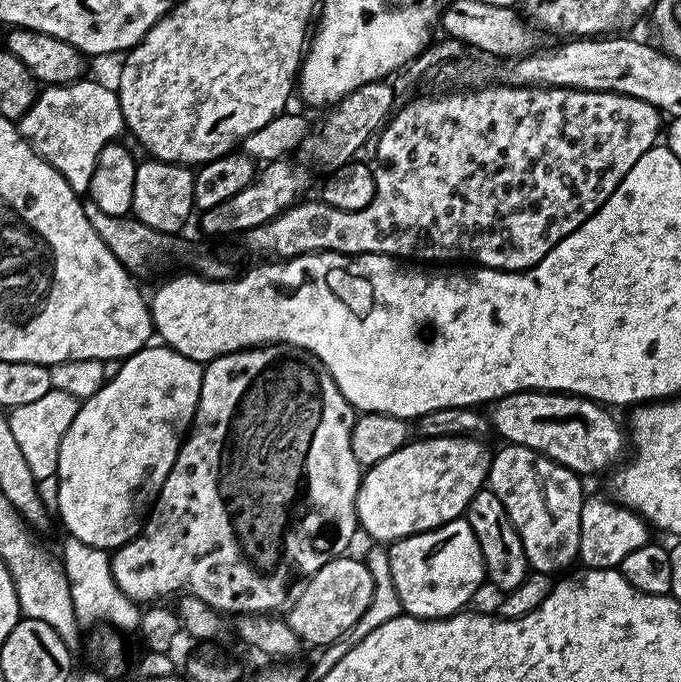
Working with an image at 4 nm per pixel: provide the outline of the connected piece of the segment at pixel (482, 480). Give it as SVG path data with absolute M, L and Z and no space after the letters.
M475 436L412 438L382 462L371 465L363 473L356 499L356 518L363 535L365 532L372 542L395 542L461 519L470 498L488 483L494 452L484 443Z

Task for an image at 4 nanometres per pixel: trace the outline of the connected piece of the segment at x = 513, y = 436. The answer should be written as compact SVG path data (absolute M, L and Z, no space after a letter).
M530 390L493 401L488 417L493 431L497 431L505 443L526 446L566 466L576 475L587 476L619 465L624 444L626 448L625 429L623 432L619 422L608 412L611 411L588 397Z

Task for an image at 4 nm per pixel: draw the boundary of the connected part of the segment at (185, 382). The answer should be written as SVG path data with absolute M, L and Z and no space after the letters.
M167 346L159 347L143 348L123 361L117 367L120 369L81 403L74 422L70 422L70 430L66 430L66 438L62 438L54 477L56 508L60 511L64 532L92 547L115 550L140 535L152 504L162 490L162 482L166 482L196 417L204 377L201 361L186 358Z

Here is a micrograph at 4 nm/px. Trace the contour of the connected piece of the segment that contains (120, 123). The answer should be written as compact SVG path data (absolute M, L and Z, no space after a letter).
M81 78L70 85L54 84L45 87L30 106L30 110L21 116L18 121L21 136L38 155L45 160L54 170L58 170L70 182L70 186L77 194L87 193L90 178L94 174L94 166L98 162L98 154L107 144L119 141L120 135L125 135L124 115L120 105L120 97L104 84L96 80Z

